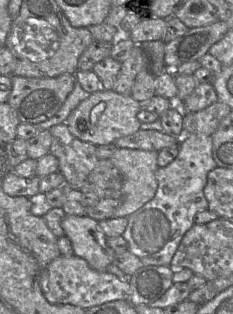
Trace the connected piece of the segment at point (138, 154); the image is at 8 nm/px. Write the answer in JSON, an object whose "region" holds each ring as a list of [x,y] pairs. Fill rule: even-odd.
{"region":[[[118,148],[110,160],[123,176],[122,201],[112,218],[128,217],[156,194],[158,152]]]}

